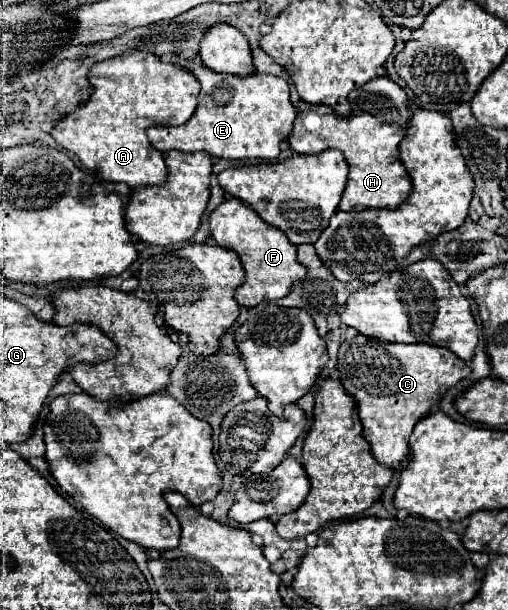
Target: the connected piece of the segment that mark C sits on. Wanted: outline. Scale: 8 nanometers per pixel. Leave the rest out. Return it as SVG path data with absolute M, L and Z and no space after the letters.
M356 335L352 341L340 345L338 371L344 389L356 401L362 435L370 443L374 459L380 465L396 469L410 455L408 437L416 421L428 415L440 403L442 395L468 377L472 369L444 347L428 343L384 343Z

